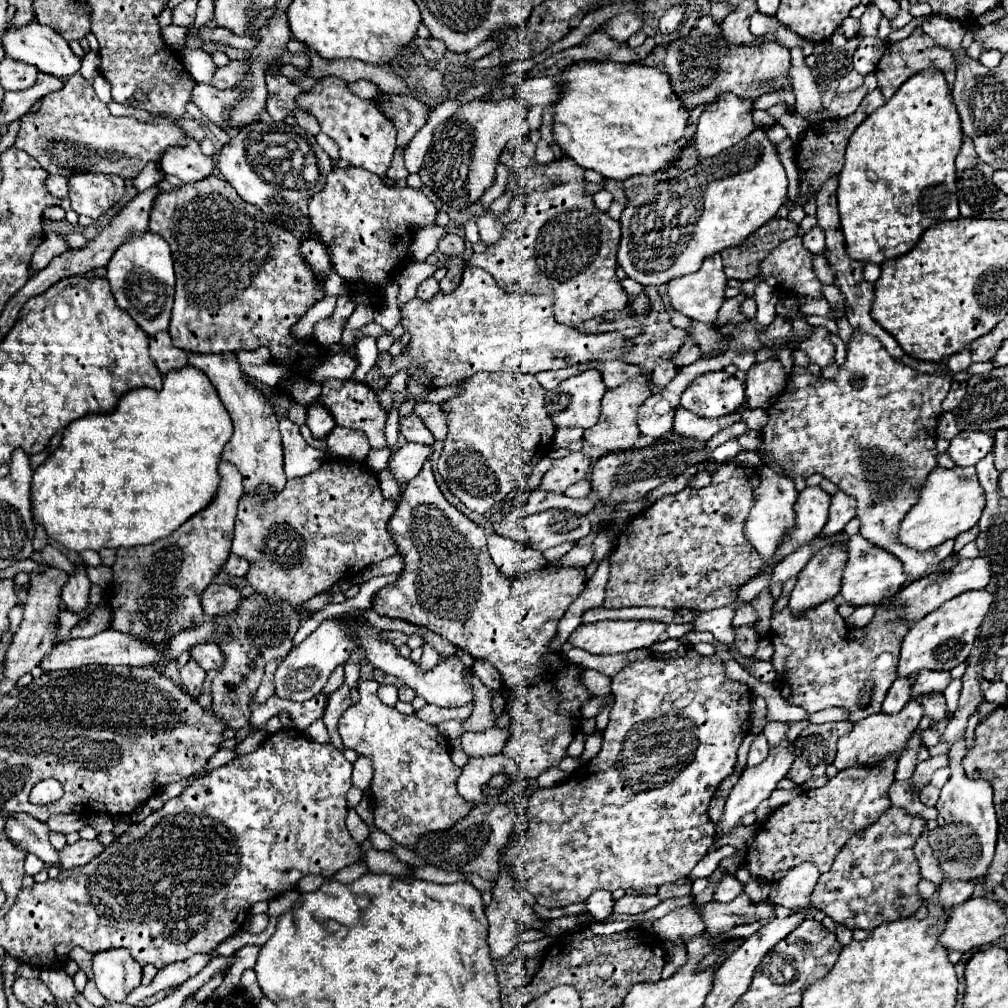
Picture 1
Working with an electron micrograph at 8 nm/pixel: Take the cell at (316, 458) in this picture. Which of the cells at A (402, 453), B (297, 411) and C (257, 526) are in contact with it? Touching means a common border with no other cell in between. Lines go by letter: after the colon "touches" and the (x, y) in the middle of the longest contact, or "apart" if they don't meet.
A: apart
B: touches (292, 421)
C: touches (308, 473)

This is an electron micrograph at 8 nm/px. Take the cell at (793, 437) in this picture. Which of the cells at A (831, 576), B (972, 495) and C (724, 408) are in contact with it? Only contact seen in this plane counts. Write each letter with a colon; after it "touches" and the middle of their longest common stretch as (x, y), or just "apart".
A: apart
B: touches (907, 512)
C: apart

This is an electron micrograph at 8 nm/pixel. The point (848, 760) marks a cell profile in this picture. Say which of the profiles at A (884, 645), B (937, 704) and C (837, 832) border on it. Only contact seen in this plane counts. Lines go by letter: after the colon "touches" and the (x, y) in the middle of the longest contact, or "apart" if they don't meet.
A: touches (867, 715)
B: touches (920, 705)
C: touches (868, 767)

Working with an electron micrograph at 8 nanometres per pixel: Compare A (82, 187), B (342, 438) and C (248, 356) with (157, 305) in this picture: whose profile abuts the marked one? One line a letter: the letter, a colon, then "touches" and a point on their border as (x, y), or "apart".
A: apart
B: apart
C: apart

